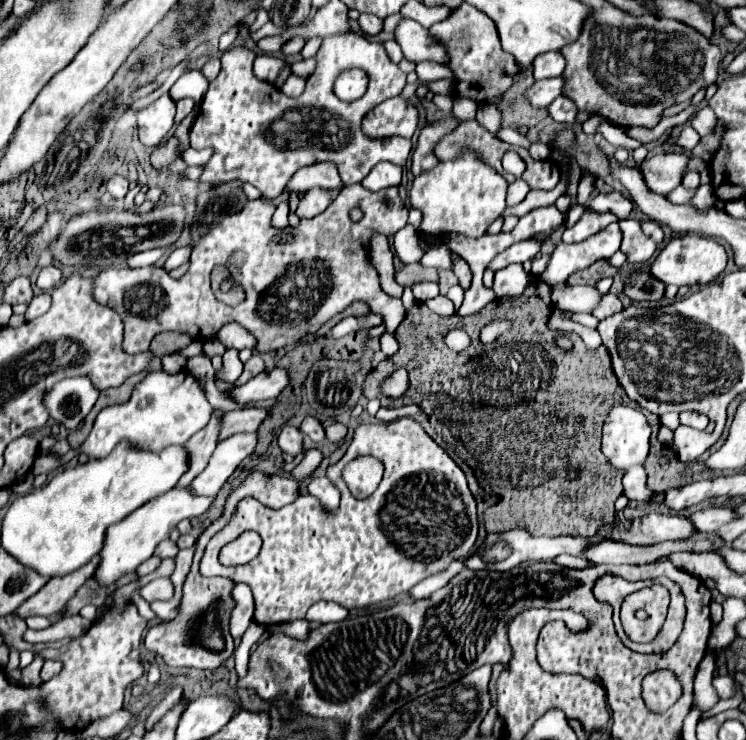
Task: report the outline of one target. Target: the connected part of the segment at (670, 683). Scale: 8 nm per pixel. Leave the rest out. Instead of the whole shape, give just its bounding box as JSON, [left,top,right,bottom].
[644,670,680,710]

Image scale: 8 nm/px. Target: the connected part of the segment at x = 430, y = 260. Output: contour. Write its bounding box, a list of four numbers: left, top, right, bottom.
[420,246,452,270]

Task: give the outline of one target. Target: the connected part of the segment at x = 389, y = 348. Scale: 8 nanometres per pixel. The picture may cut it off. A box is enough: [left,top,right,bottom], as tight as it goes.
[380,332,398,356]

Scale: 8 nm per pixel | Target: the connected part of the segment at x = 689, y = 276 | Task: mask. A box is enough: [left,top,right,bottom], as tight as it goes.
[648,234,728,286]

